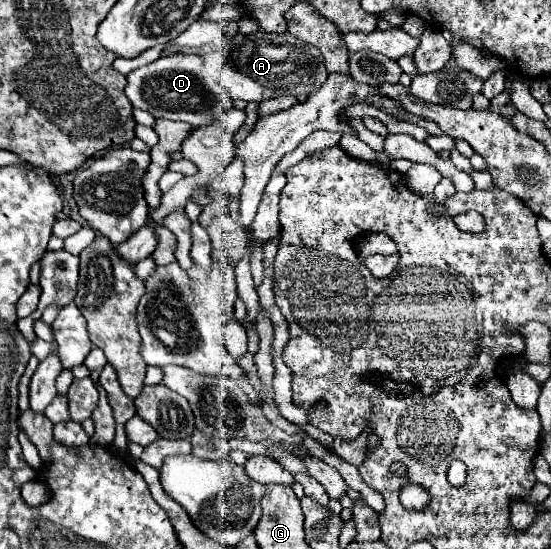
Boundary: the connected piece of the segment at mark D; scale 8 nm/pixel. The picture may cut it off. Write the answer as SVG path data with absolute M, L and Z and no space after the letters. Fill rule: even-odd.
M165 55L145 67L135 69L127 75L125 93L133 107L145 109L157 119L183 121L195 127L211 125L227 111L227 89L223 89L223 85L219 85L219 81L207 73L203 67L203 57L199 55Z

